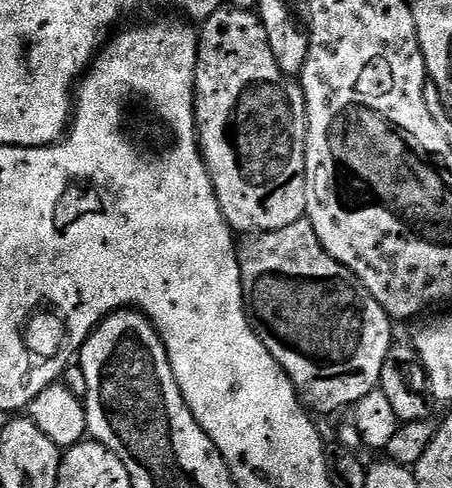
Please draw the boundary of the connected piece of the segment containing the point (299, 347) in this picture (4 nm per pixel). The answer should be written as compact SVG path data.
M308 218L287 225L287 229L249 233L242 239L245 240L240 240L237 260L245 314L259 341L267 345L267 353L279 361L293 382L306 408L313 413L341 411L363 401L367 393L378 390L383 361L387 361L387 353L395 345L394 324L368 289L343 264L335 261L335 257L325 252Z

